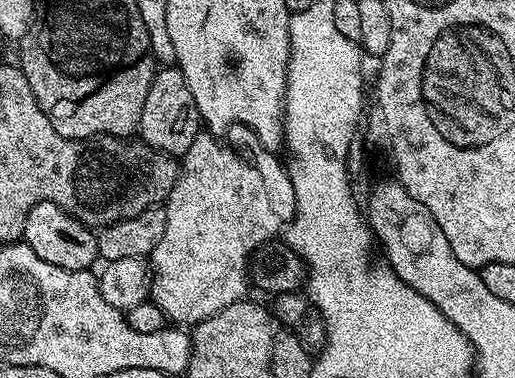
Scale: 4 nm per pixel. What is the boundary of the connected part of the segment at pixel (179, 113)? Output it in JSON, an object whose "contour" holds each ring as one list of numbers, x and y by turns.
{"contour":[[175,64,157,69,152,75,150,92,146,92,146,100,142,104,139,137,150,148,180,160,201,132,200,113,194,104,194,96,190,96,190,84,186,84,186,76,182,76,179,66]]}

